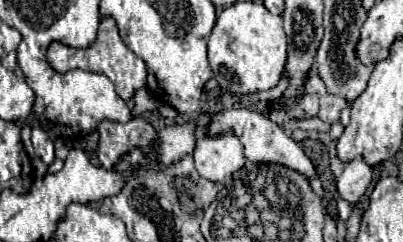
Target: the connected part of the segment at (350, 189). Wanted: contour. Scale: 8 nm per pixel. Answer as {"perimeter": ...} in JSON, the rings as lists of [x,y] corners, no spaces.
{"perimeter":[[[360,157],[346,163],[344,173],[336,181],[340,197],[346,199],[348,203],[358,201],[370,187],[372,175],[374,175],[374,169],[368,163],[364,163],[364,159],[360,159]]]}

